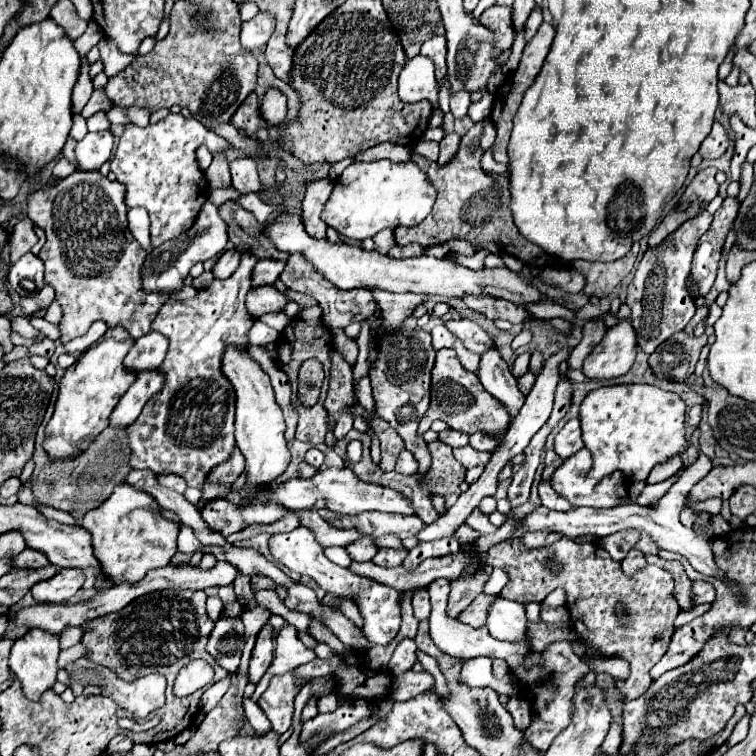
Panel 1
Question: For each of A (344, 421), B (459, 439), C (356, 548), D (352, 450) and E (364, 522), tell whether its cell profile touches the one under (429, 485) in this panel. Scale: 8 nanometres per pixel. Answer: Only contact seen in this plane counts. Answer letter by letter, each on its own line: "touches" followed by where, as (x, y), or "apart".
A: touches (345, 435)
B: touches (446, 443)
C: apart
D: touches (359, 441)
E: touches (420, 518)

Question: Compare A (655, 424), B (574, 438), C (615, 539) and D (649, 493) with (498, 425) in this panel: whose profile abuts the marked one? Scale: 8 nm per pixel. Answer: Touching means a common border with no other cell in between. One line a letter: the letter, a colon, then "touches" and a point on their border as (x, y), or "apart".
A: apart
B: apart
C: apart
D: apart

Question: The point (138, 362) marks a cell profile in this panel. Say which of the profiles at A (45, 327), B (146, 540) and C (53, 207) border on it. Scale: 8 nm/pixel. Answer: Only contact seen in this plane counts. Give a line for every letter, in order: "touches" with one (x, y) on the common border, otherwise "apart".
A: apart
B: apart
C: touches (143, 335)

